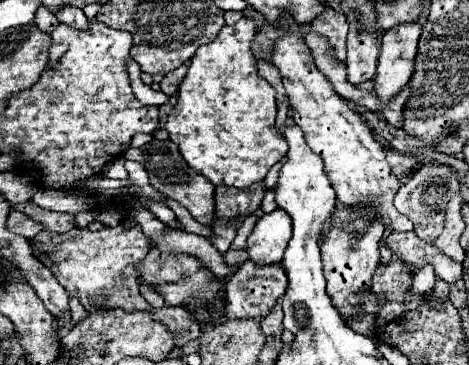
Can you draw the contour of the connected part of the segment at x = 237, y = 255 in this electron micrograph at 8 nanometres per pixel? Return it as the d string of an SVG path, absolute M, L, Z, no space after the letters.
M229 248L224 258L225 258L225 261L227 261L227 263L229 264L238 263L238 266L240 266L241 263L244 263L248 259L247 249L243 248L241 250L234 250L232 248Z

